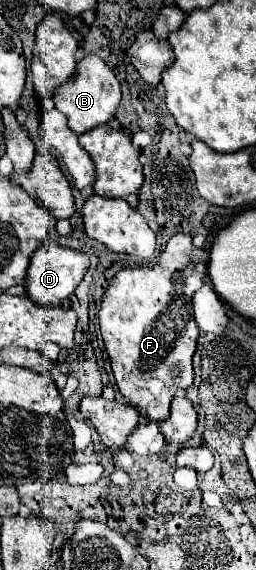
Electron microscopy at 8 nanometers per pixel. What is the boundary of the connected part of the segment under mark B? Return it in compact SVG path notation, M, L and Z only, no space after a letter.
M86 55L76 63L76 71L72 73L72 79L68 79L68 83L64 83L64 87L56 89L54 105L58 111L62 111L68 117L68 127L76 135L82 135L82 133L94 129L96 125L108 123L114 117L116 107L122 99L120 87L122 85L118 81L118 77L114 75L114 71L98 55Z

